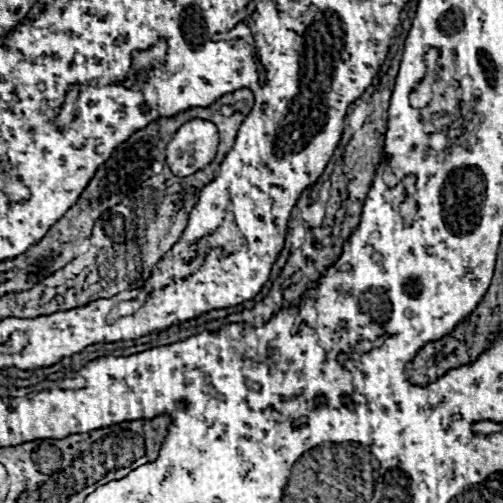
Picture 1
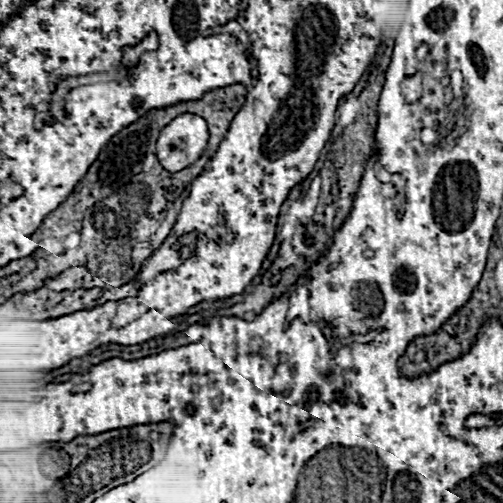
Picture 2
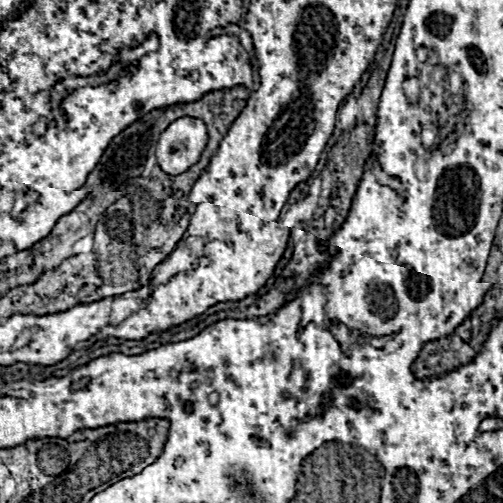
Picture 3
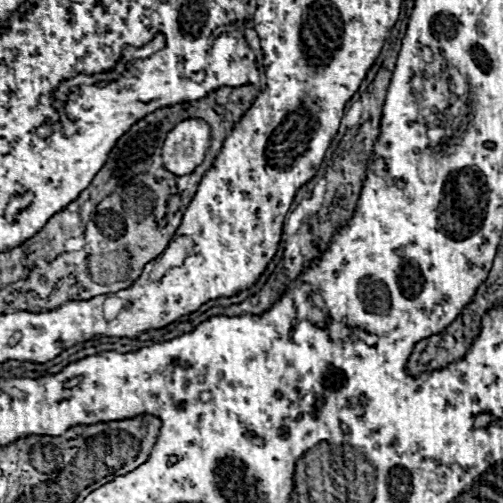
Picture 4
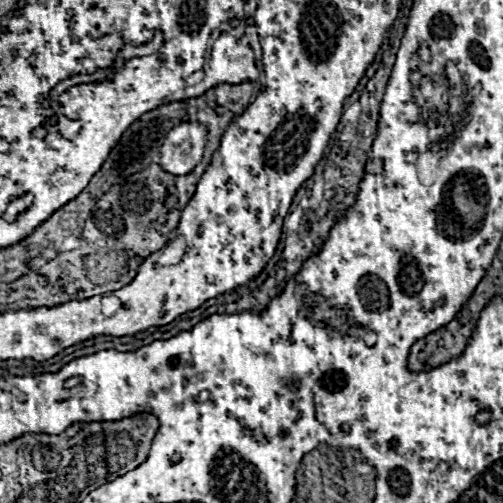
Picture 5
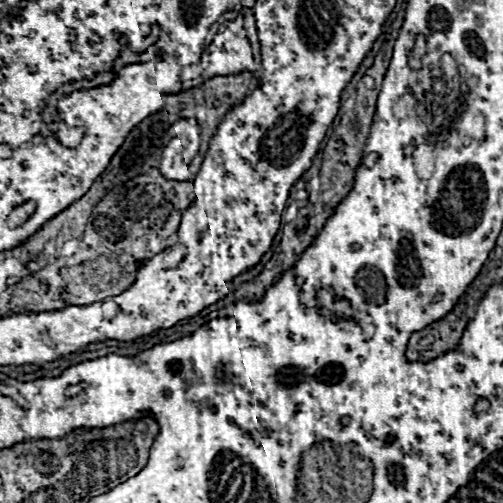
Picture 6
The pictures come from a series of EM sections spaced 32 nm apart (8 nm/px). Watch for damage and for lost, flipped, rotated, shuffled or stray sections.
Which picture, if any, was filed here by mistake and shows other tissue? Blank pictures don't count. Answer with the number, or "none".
none

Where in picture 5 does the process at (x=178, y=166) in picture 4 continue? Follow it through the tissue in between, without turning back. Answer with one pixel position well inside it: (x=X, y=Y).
(x=182, y=151)

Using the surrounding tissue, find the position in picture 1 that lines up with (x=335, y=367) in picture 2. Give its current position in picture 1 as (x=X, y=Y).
(x=343, y=371)

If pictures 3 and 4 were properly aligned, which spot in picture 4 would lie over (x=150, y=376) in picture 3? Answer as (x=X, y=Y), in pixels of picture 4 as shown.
(x=143, y=375)

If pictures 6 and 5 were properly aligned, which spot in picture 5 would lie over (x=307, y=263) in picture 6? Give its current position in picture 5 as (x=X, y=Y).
(x=309, y=269)

